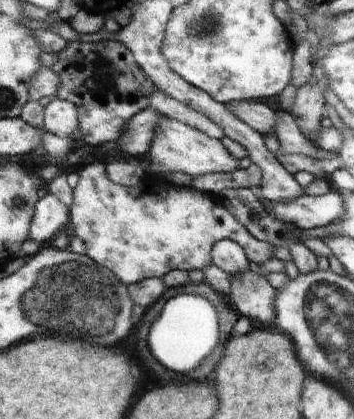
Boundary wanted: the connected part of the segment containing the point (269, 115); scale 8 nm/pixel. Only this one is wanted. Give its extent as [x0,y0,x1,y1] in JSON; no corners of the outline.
[225,101,277,133]

